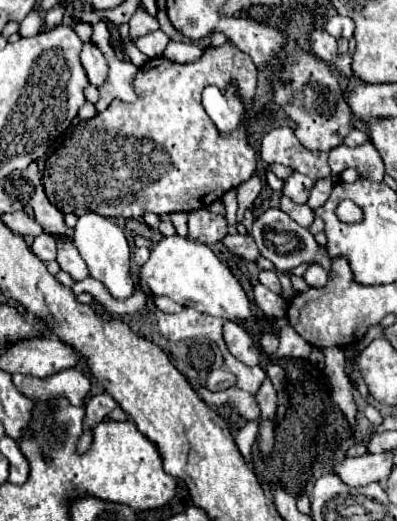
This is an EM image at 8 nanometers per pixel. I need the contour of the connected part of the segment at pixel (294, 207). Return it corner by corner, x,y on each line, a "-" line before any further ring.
287,197
281,199
281,209
283,209
293,221
297,221
301,227
309,227
309,225
313,223
313,219
315,219
313,211
311,211
307,205
297,205
297,203
293,203
293,201
287,199

